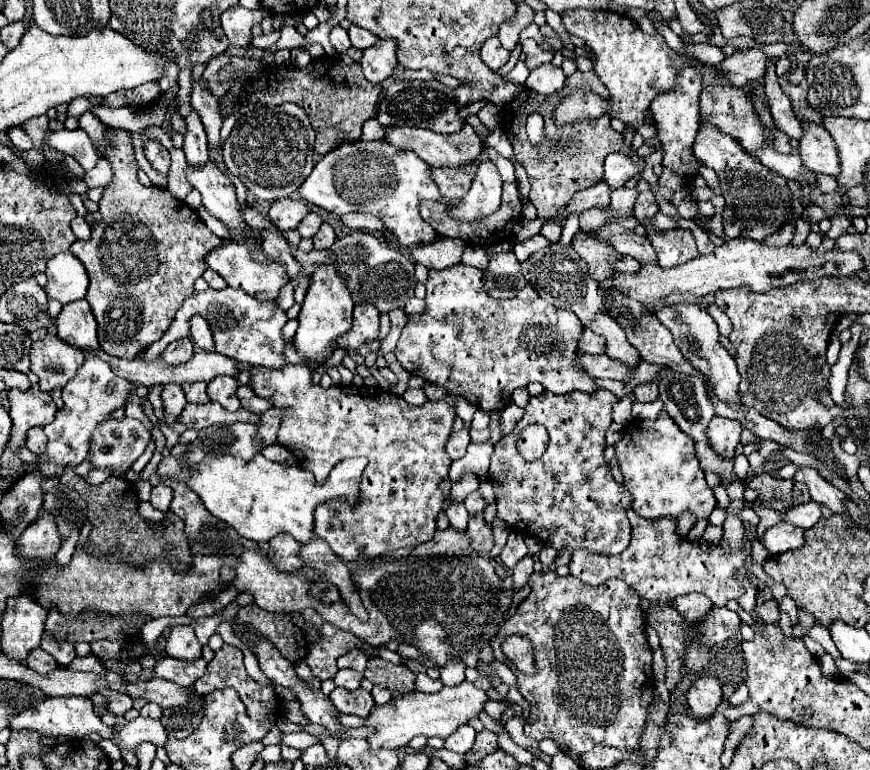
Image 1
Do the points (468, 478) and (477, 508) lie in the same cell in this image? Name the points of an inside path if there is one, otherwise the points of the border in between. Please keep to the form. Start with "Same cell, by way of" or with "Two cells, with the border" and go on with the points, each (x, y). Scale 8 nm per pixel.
Two cells, with the border (463, 503), (468, 494), (471, 494), (472, 492), (475, 492), (478, 489)

